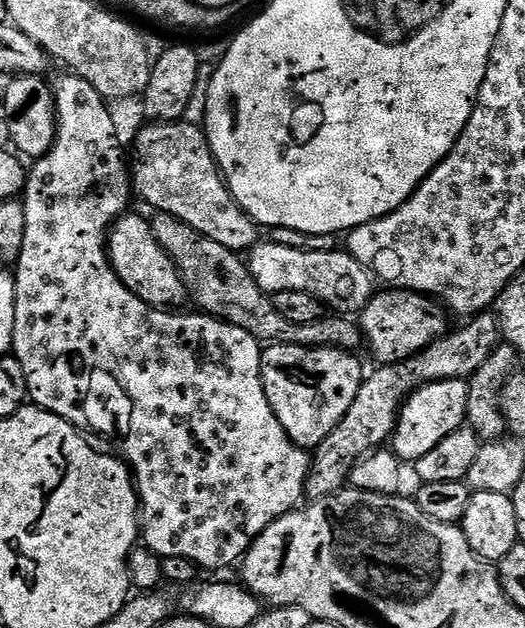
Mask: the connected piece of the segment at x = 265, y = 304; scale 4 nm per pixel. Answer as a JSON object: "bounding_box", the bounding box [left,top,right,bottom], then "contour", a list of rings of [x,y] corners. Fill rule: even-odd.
{"bounding_box":[150,212,364,353],"contour":[[[155,212],[150,217],[153,238],[169,254],[175,263],[175,269],[181,274],[187,291],[196,300],[198,307],[206,315],[218,316],[233,326],[241,326],[249,334],[253,334],[260,342],[272,344],[300,344],[310,348],[342,348],[344,352],[354,353],[358,344],[364,343],[363,333],[354,319],[343,314],[327,314],[317,322],[289,322],[289,318],[281,318],[275,309],[275,301],[268,293],[262,292],[251,276],[250,267],[244,257],[233,250],[225,250],[213,238],[205,238],[193,226],[185,226],[173,214]]]}

